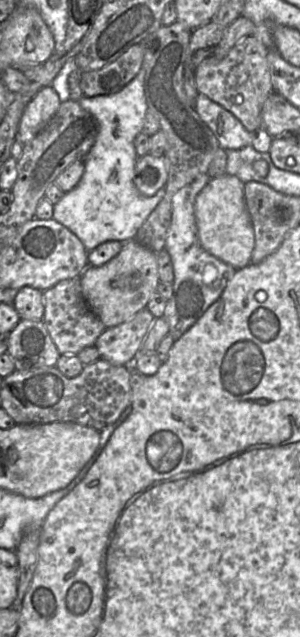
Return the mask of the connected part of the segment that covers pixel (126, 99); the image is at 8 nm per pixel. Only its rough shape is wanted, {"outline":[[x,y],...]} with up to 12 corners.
{"outline":[[145,70],[77,101],[99,123],[53,219],[90,252],[134,239],[165,197],[134,185]]}

